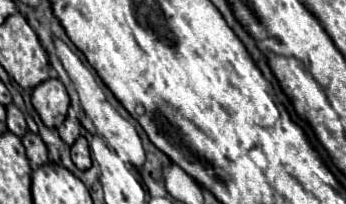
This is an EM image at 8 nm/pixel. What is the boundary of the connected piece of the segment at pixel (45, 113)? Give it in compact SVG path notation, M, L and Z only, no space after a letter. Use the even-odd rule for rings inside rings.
M47 79L39 83L33 89L31 101L41 121L49 129L57 129L65 121L67 109L69 109L69 95L59 79Z

